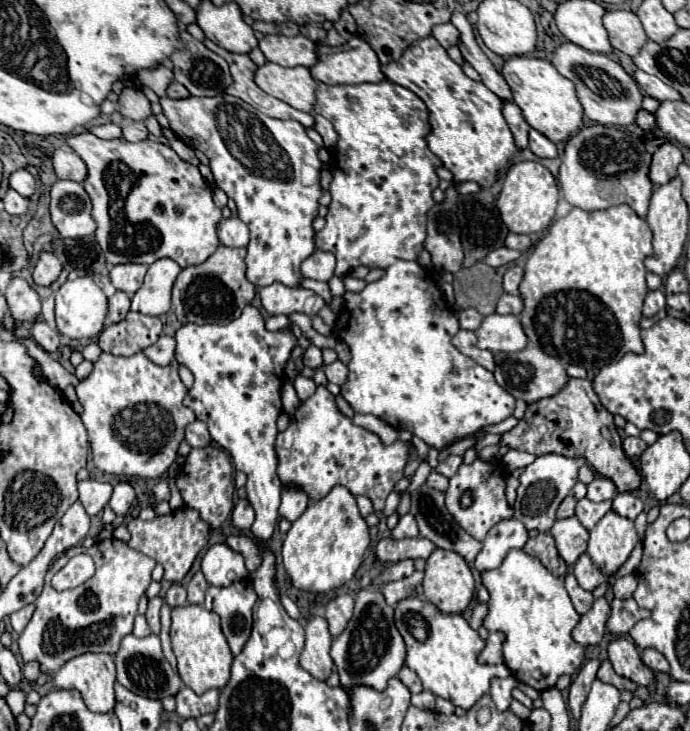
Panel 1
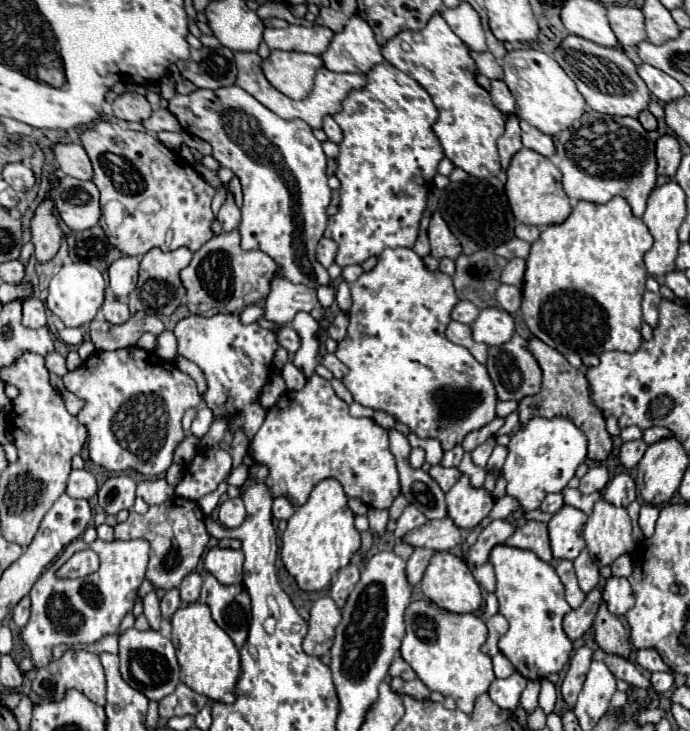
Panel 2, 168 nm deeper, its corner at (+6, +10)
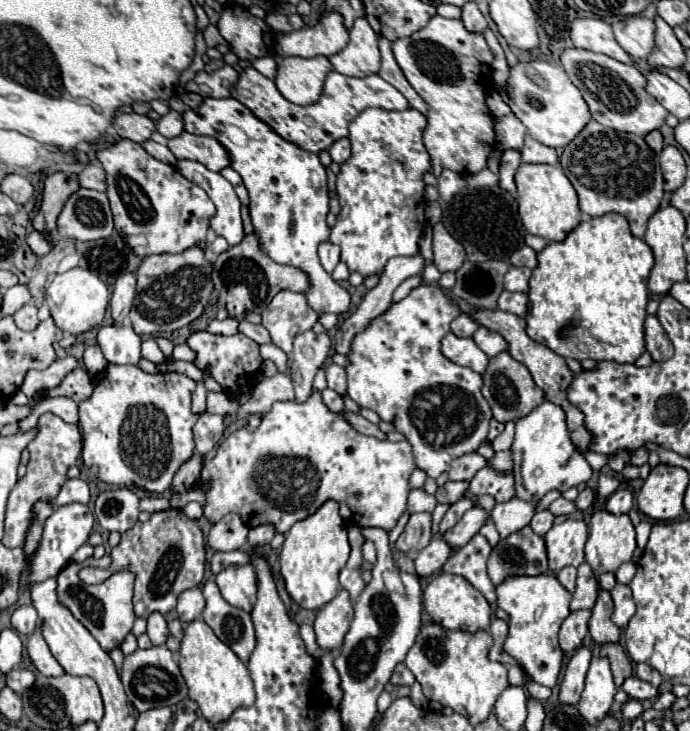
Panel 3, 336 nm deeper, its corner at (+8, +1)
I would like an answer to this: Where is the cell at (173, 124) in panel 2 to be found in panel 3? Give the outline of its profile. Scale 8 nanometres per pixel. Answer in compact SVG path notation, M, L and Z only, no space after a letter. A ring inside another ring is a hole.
M169 111L167 115L163 115L159 121L157 121L157 131L171 139L171 137L177 137L183 133L183 119L181 119L181 113L177 111Z

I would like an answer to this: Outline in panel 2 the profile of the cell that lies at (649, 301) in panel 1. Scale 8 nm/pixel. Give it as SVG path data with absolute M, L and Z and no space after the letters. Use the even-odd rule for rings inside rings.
M645 292L645 296L643 296L643 320L651 328L657 326L657 308L659 308L659 302L661 302L661 296L659 294Z

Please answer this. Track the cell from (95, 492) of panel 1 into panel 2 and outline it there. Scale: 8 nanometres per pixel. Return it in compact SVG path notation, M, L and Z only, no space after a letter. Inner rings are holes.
M71 470L67 480L67 494L73 498L91 498L97 492L97 480L87 470Z

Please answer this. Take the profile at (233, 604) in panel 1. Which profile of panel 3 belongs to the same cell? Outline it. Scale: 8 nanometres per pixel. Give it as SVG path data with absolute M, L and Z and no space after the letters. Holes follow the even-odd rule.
M213 579L205 583L203 595L207 605L205 605L205 617L201 615L201 619L205 619L205 623L213 629L213 633L225 645L229 645L243 663L247 663L251 651L255 649L255 631L251 615L245 613L243 609L229 605L221 597L219 587L215 585Z

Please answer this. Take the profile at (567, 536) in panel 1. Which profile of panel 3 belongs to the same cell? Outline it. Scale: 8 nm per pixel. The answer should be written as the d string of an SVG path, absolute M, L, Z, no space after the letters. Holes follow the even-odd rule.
M569 517L563 523L555 523L545 535L549 569L557 573L567 565L579 567L585 561L583 555L585 541L587 541L587 523L583 519Z

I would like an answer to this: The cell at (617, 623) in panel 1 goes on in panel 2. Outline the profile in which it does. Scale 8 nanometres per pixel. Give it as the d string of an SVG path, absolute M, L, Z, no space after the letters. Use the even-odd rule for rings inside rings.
M611 576L603 588L603 600L611 608L611 614L625 616L625 612L629 608L633 608L633 604L635 604L635 596L633 596L629 580Z

